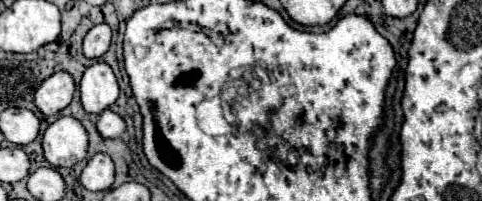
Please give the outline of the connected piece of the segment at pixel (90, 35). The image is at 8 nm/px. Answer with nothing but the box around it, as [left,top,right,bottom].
[84,25,112,59]

